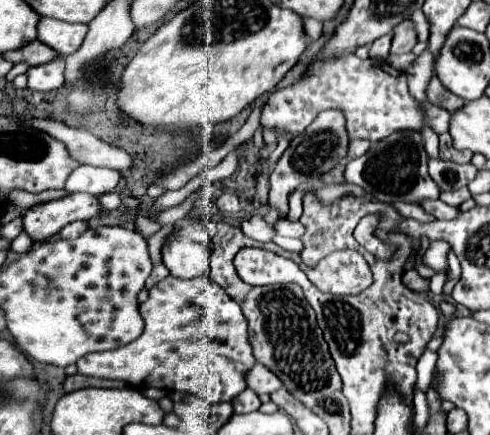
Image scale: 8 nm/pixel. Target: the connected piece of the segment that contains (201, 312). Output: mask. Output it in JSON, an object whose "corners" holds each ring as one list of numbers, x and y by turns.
{"corners":[[167,276,157,282,153,290,149,290,147,302,139,306,139,312,145,320,143,334,133,340,133,344,121,346,117,350,93,352,77,362,79,374,123,380,133,388,163,388,167,392,187,392,201,396,209,404,231,402,247,388,247,372,255,366,255,358,247,340,247,318,243,316,239,304,225,294,221,286,217,286,209,276,181,280,175,276]]}

